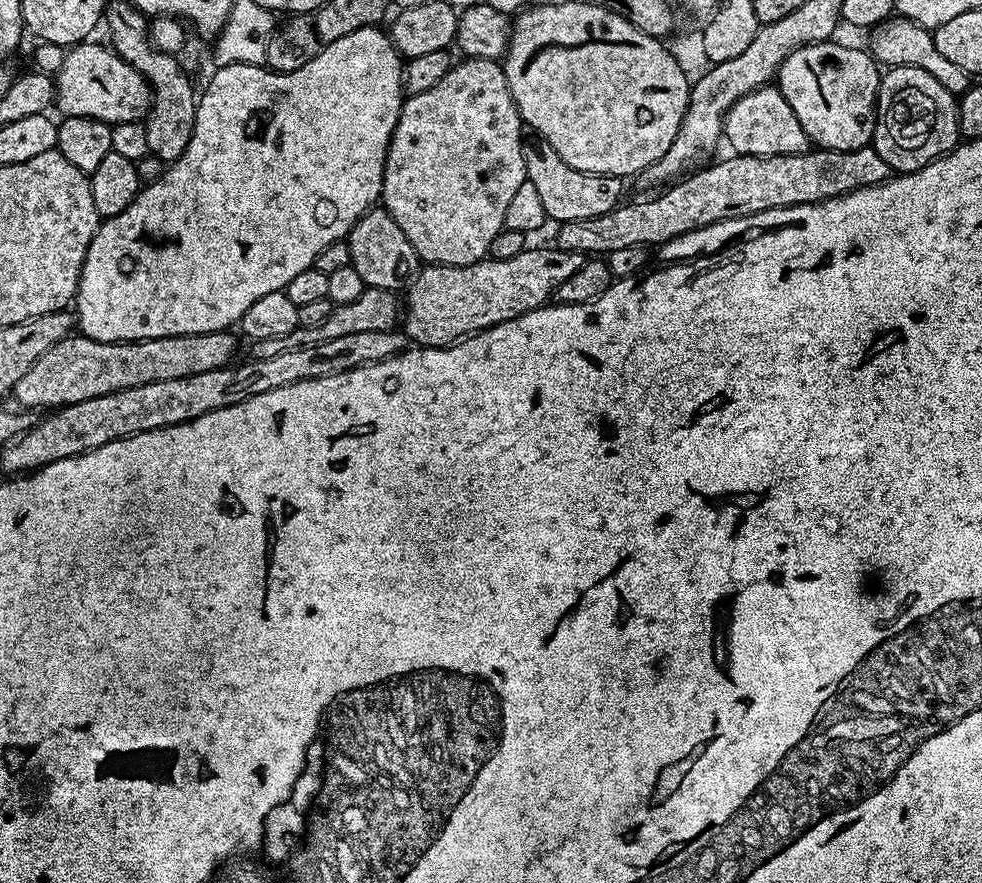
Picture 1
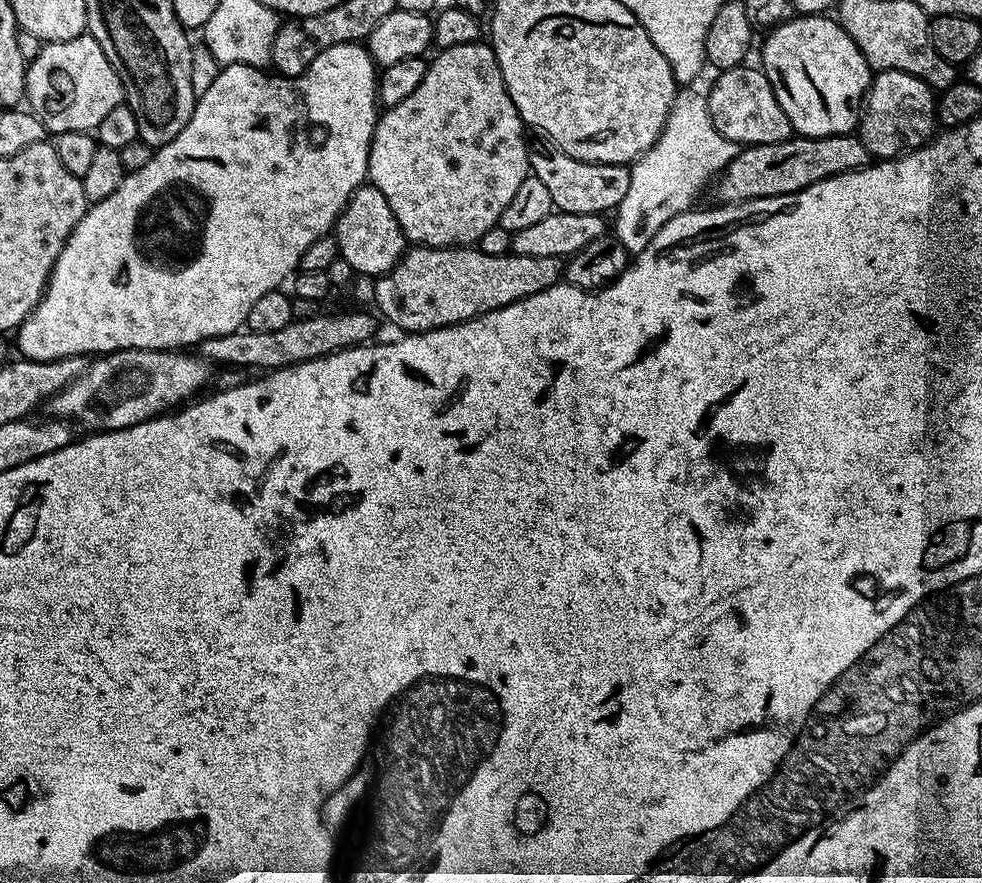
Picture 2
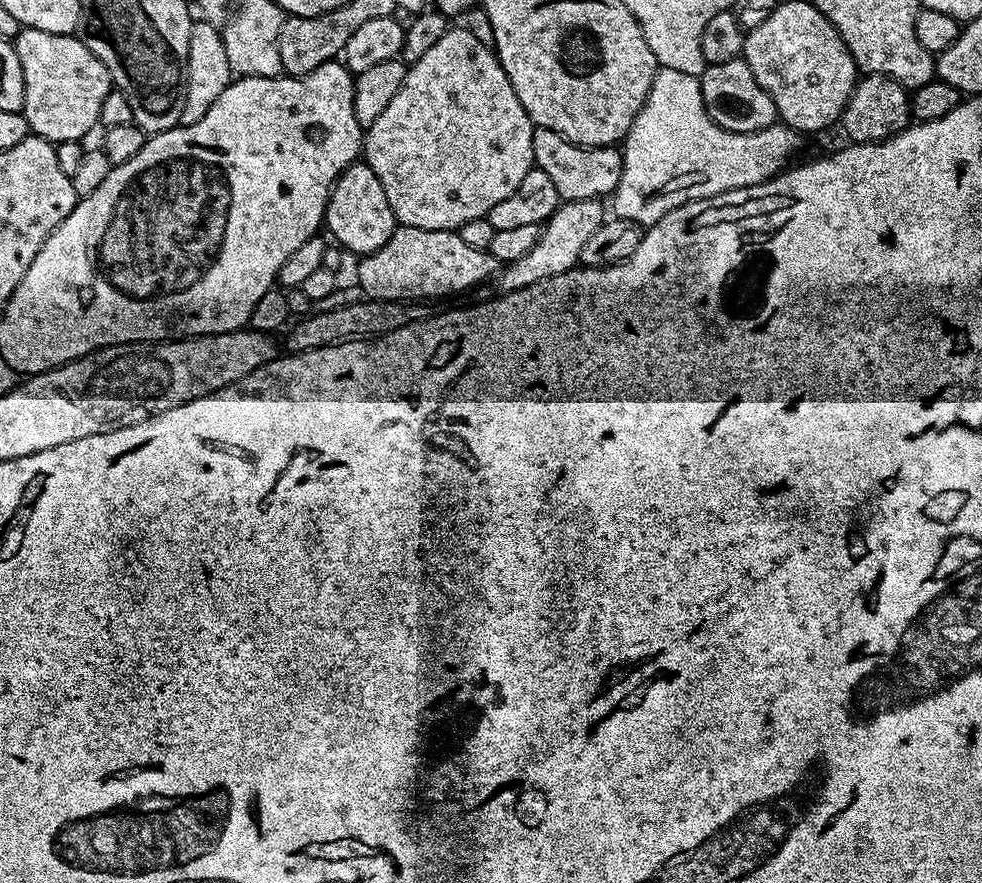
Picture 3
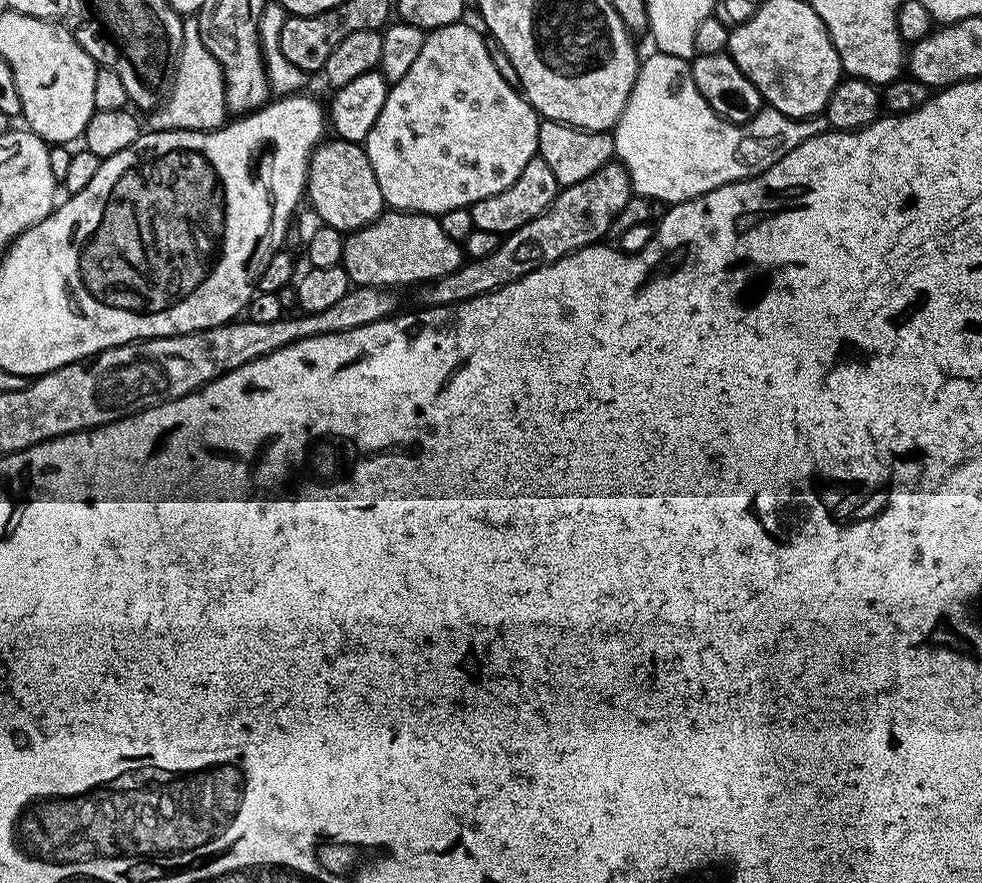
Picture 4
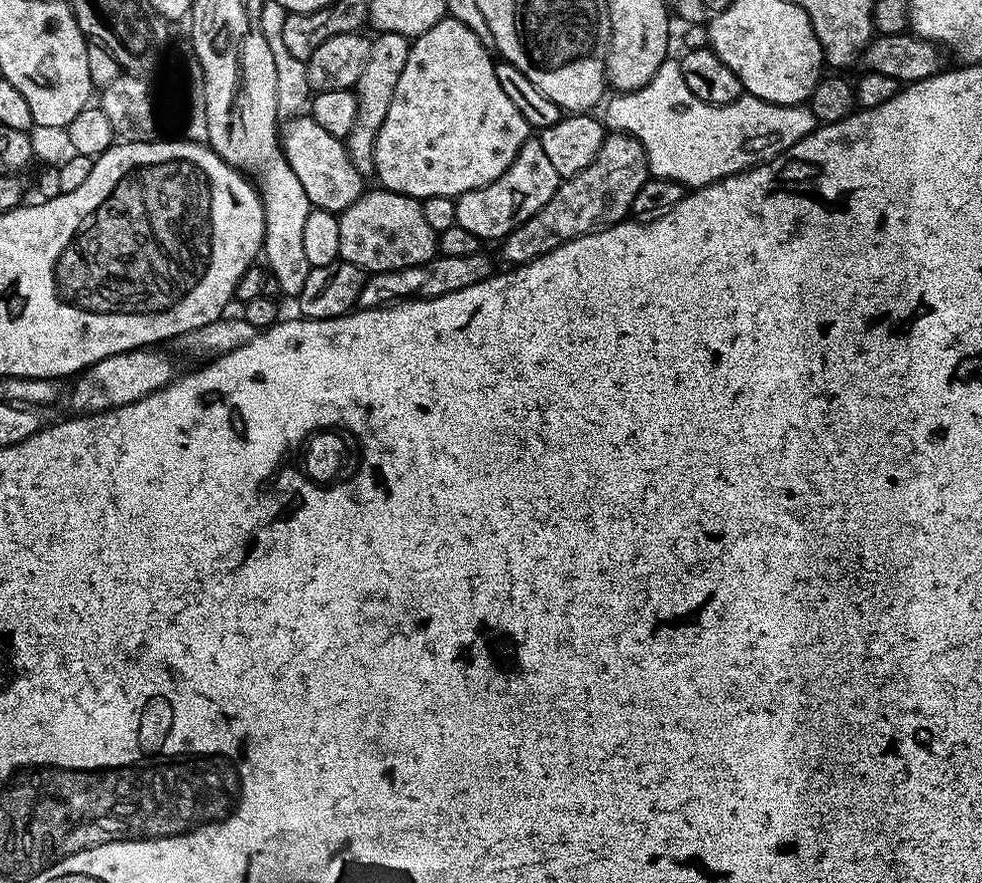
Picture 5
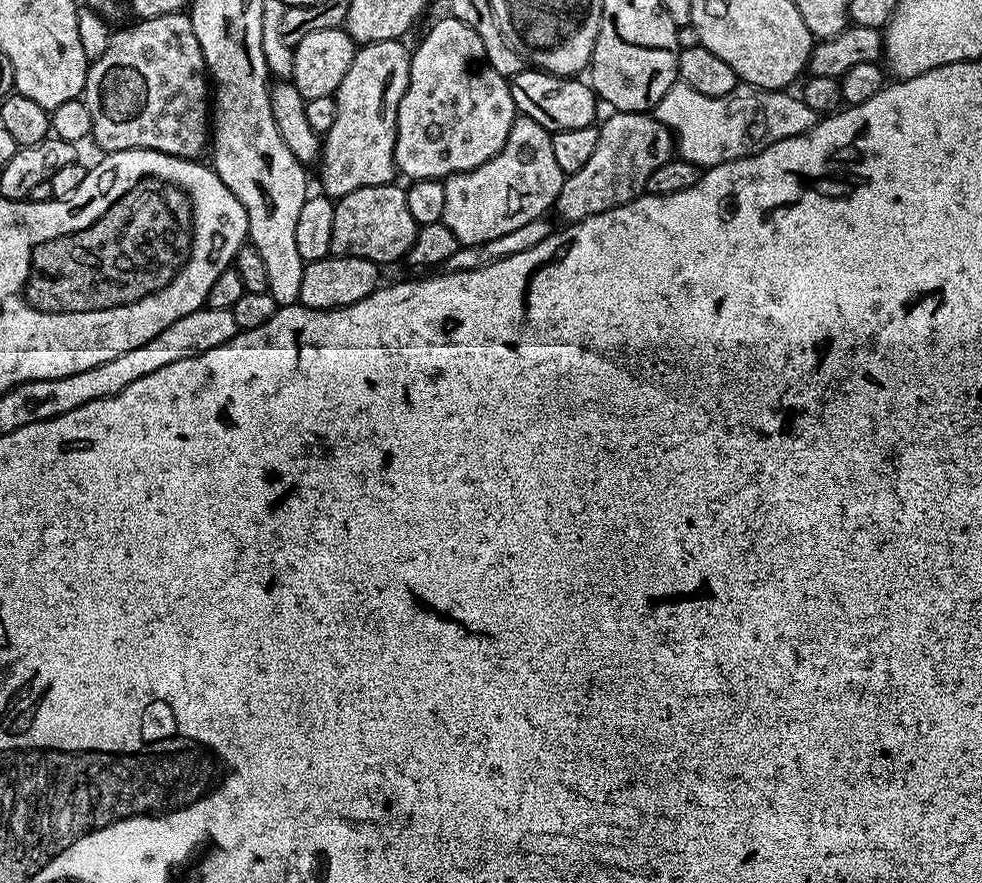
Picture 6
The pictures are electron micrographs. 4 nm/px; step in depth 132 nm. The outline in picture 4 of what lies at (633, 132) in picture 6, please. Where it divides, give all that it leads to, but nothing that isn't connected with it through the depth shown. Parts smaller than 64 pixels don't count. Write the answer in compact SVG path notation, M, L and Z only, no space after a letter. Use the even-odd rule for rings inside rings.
M613 162L602 166L602 170L590 174L590 178L582 178L582 182L578 182L574 186L561 188L552 205L541 216L526 222L526 226L507 233L501 239L498 250L494 250L494 254L490 254L490 258L468 260L461 264L458 271L451 272L442 278L423 285L417 291L420 292L416 296L417 305L426 308L438 308L445 304L459 304L461 300L473 300L479 296L485 296L487 292L498 290L510 282L518 282L523 276L538 270L542 266L558 262L570 252L576 252L579 248L585 248L603 241L605 239L604 235L607 237L611 233L614 218L618 218L618 214L622 214L622 210L633 199L632 179L623 163Z

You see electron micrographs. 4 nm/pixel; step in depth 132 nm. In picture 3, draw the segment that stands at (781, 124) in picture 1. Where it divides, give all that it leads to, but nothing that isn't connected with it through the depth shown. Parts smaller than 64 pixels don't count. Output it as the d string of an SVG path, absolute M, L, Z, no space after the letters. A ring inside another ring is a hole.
M742 58L734 62L707 65L698 79L702 102L718 126L731 132L753 132L777 123L778 113L772 96L758 86L758 78L754 78L750 66Z

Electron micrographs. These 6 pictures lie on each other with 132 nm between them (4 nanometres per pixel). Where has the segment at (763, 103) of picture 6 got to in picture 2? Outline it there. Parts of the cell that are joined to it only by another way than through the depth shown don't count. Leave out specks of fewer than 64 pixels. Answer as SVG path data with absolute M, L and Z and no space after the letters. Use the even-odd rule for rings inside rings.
M684 90L677 95L658 142L631 165L630 190L626 190L626 198L622 198L618 209L621 216L617 218L616 224L614 220L614 235L619 238L624 249L630 254L638 254L646 250L649 240L654 238L654 234L664 224L667 217L689 211L695 205L692 203L695 202L696 195L707 184L709 187L719 176L720 171L736 157L738 145L732 140L727 140L722 134L718 134L708 113L705 97L701 93L699 96L698 93L692 91L696 90Z

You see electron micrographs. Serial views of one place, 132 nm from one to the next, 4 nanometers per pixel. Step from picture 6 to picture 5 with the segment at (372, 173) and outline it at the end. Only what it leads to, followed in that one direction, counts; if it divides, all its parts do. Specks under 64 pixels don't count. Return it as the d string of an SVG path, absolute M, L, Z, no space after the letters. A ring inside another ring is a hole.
M381 32L370 43L370 58L366 58L366 66L362 70L362 78L358 78L354 89L358 98L358 118L346 137L348 153L354 166L362 174L373 171L376 159L376 139L382 122L386 122L386 110L390 110L390 102L394 98L394 86L398 86L398 78L402 78L402 69L406 67L406 58L410 47L409 37L402 34Z

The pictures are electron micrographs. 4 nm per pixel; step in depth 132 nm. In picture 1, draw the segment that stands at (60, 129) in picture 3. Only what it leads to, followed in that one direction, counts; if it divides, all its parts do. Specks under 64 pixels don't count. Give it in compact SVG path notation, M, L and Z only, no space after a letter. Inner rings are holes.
M81 42L67 49L66 62L62 62L62 70L54 77L55 107L60 107L64 116L85 116L110 125L135 120L143 121L152 108L153 94L148 80L138 70L134 70L134 66L130 66L124 59L116 55L111 47L103 48L100 44L92 43Z

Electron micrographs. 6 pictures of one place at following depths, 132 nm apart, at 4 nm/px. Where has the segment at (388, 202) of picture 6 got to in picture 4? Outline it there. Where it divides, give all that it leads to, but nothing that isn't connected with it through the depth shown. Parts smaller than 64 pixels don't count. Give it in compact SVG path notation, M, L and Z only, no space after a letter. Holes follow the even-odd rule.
M386 210L365 228L344 236L340 264L353 285L401 290L407 284L423 286L456 272L465 260L463 247L457 241L446 238L437 217Z

